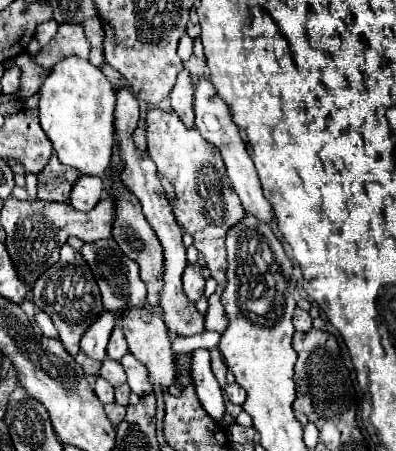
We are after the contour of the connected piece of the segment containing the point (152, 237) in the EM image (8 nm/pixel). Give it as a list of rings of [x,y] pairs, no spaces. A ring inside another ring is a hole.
[[[114,174],[114,192],[112,194],[116,196],[116,222],[114,222],[112,238],[116,238],[116,242],[124,250],[124,254],[140,266],[140,278],[144,278],[144,284],[148,288],[146,302],[152,306],[152,310],[160,310],[160,290],[164,286],[164,280],[162,280],[162,272],[164,272],[162,244],[160,244],[158,236],[154,234],[152,226],[148,224],[148,220],[144,218],[138,198],[132,192],[128,192],[128,188],[122,184],[118,174]]]

